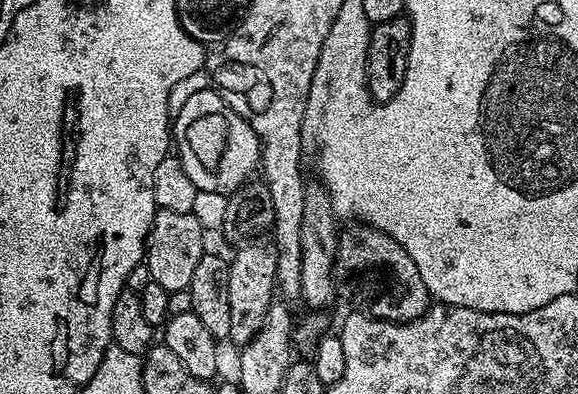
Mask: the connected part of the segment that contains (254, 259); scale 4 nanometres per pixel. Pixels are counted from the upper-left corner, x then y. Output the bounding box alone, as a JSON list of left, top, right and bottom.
[227,240,277,344]

